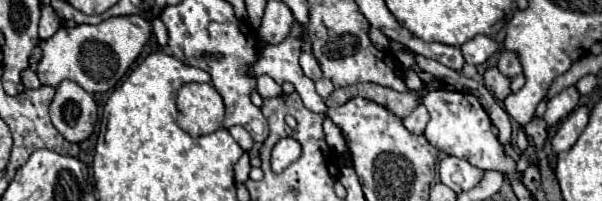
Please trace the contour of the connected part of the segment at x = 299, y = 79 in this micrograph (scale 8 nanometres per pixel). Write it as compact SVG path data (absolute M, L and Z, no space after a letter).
M294 22L290 34L288 34L280 44L262 44L262 46L260 46L260 50L258 50L258 54L256 54L256 60L246 68L246 74L248 74L248 76L268 74L268 76L274 78L278 84L282 84L282 82L292 82L292 84L296 86L296 92L300 94L300 98L302 98L302 102L304 102L304 106L306 106L308 110L326 114L326 104L324 104L324 100L316 94L314 82L304 76L304 72L302 72L302 68L300 68L300 64L298 64L298 56L300 56L300 52L302 52L302 42L304 42L304 28L302 28L302 24Z

